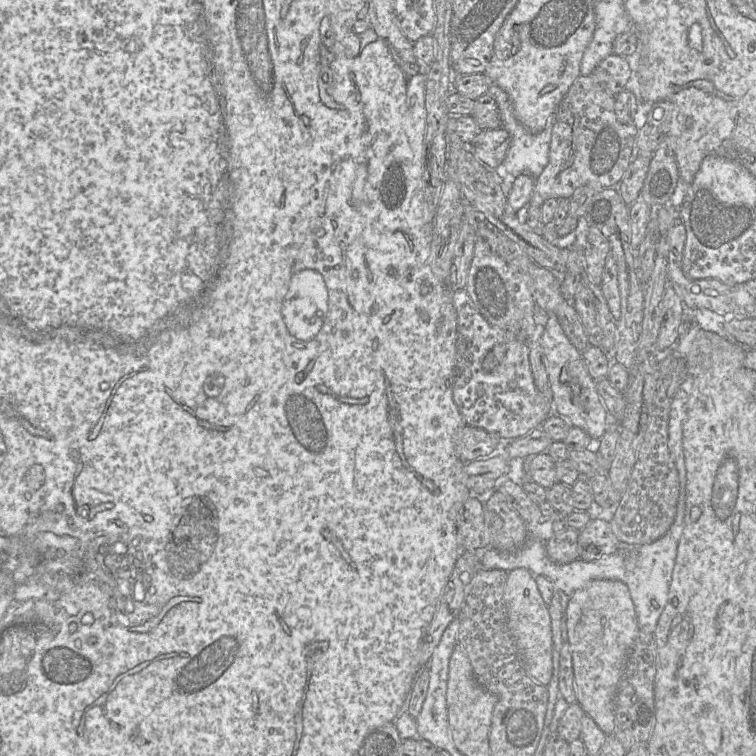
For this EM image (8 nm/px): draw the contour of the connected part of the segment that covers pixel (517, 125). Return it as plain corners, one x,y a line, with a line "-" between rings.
491,84
487,94
494,98
498,106
502,121
501,128
505,129
511,137
509,149
502,163
503,170
515,178
523,173
527,173
535,179
538,178
549,162
550,143
556,122
556,114
548,120
546,127
541,132
532,133
518,121
508,94
501,87
497,84

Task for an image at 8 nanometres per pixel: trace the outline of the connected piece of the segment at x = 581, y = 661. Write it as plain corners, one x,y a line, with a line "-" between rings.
599,579
577,590
567,608
576,702
606,735
615,728
615,696
627,656
639,635
634,604
627,585
616,579

